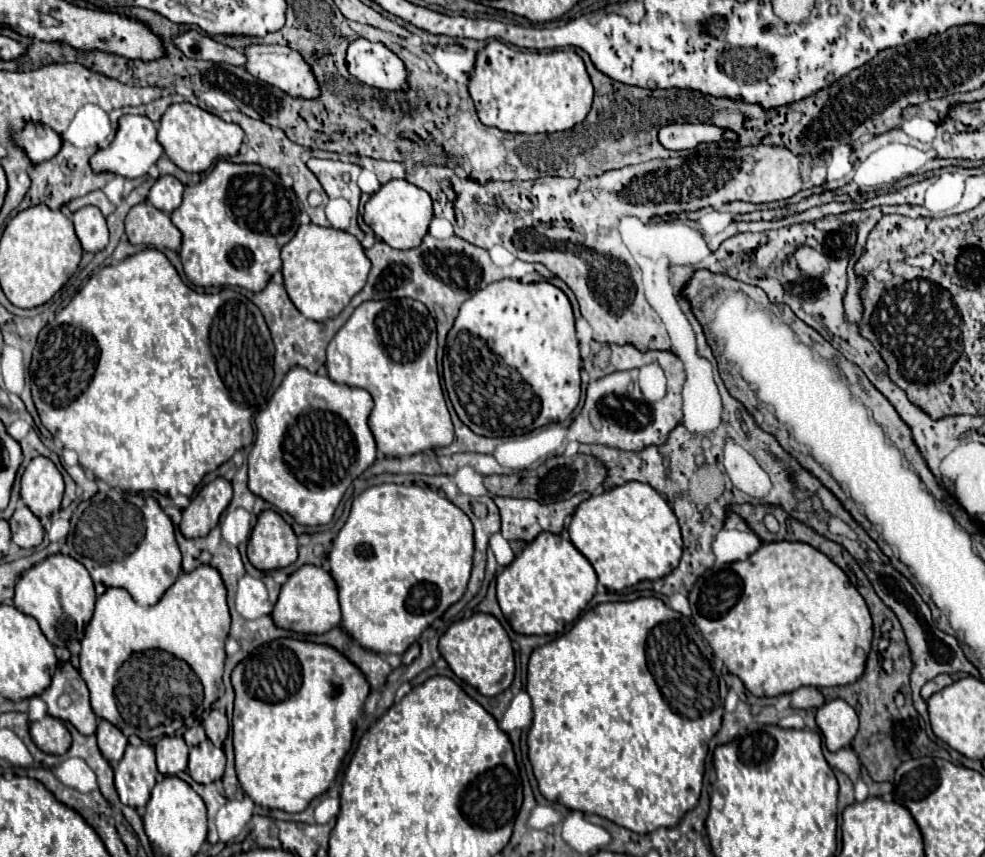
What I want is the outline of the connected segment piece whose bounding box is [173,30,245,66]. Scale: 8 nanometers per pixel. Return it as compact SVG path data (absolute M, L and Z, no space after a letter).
M197 30L189 32L179 32L173 38L175 46L187 56L187 58L201 58L201 60L211 60L211 62L227 62L233 66L243 66L245 56L237 52L235 48L229 48L221 42L217 42L211 36L205 36Z

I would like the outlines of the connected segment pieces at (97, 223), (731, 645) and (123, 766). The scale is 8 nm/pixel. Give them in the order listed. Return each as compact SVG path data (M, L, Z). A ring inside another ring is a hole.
M83 206L77 212L73 212L73 224L83 250L95 254L107 246L109 230L97 206Z
M803 542L763 544L755 554L751 554L743 562L733 562L733 564L727 564L719 570L709 570L703 576L703 580L697 584L695 596L689 596L689 606L691 606L691 612L693 612L691 614L693 620L695 620L697 628L701 630L701 634L705 636L705 640L709 642L709 646L713 648L713 654L723 660L727 670L731 674L735 674L753 696L791 694L801 686L813 686L813 688L847 686L847 684L853 684L865 670L865 660L867 660L867 654L871 650L871 638L873 638L873 626L871 626L871 616L869 616L867 604L861 598L861 594L857 592L857 588L849 582L845 572L837 564L833 564L825 554L821 554L819 550L815 550L809 544L803 544Z
M129 744L125 750L125 756L115 766L115 788L117 788L121 802L127 806L133 806L133 808L143 808L149 802L157 773L155 753L154 750L151 750L151 746L148 744L131 746Z

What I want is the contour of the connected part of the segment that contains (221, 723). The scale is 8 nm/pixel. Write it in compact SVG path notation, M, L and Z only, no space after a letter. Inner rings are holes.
M211 710L209 716L203 720L203 726L205 726L207 738L221 748L223 742L225 742L225 738L227 738L227 734L229 734L229 722L227 722L225 712Z

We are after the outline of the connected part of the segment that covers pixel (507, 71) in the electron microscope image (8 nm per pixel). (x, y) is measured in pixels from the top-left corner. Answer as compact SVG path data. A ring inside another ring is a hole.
M491 40L483 50L477 52L475 68L469 76L469 94L479 114L479 120L487 126L495 126L503 132L539 134L539 132L559 132L569 130L583 122L591 110L593 86L585 70L583 60L573 50L553 50L553 52L525 52L509 48L499 40Z

